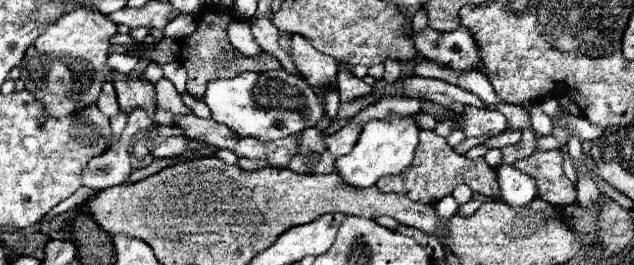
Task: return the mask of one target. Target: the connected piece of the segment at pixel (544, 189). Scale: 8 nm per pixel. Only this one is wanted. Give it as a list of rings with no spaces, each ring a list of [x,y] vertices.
[[[558,149],[536,151],[530,157],[516,161],[514,167],[536,181],[536,195],[540,199],[558,207],[576,201],[576,189],[562,171],[562,153]]]

